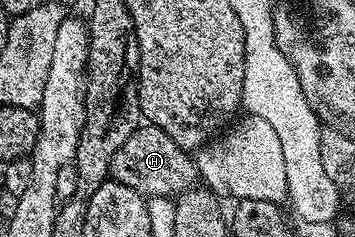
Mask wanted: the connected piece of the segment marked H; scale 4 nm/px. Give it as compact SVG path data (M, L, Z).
M139 124L136 132L132 132L132 136L128 136L120 148L116 148L116 156L112 156L110 165L110 178L147 199L174 200L185 190L195 189L200 177L195 159L187 151L181 150L159 126Z

